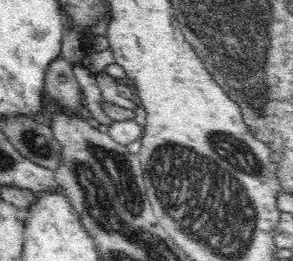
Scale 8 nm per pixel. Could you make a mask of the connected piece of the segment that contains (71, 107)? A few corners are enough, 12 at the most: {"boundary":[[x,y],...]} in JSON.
{"boundary":[[58,56],[46,70],[44,95],[78,114],[80,85]]}

